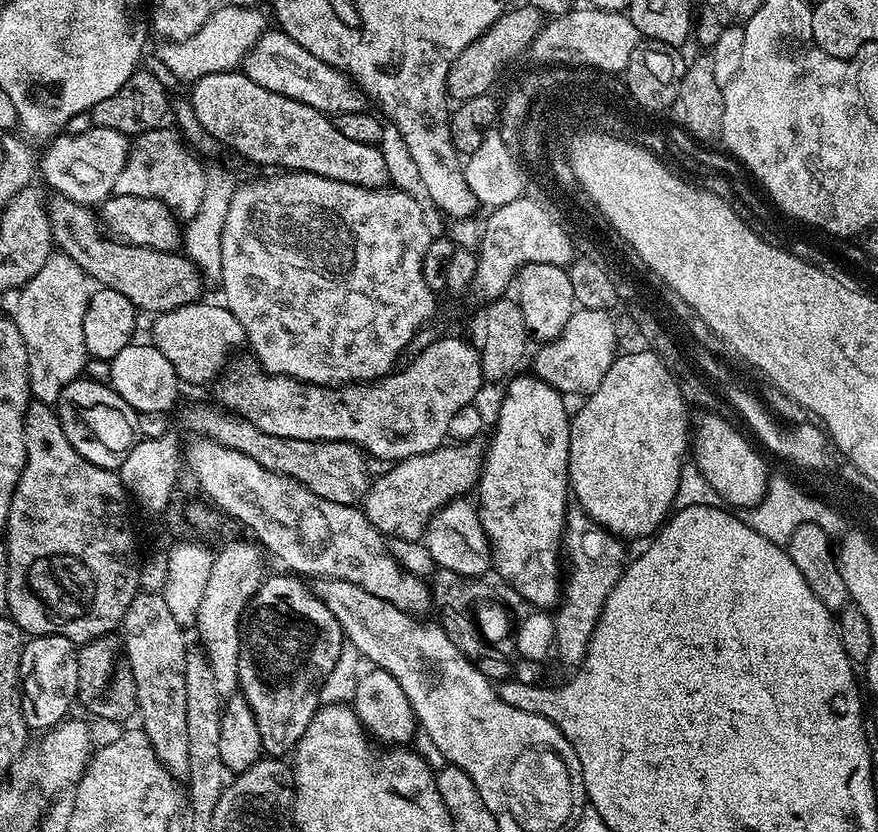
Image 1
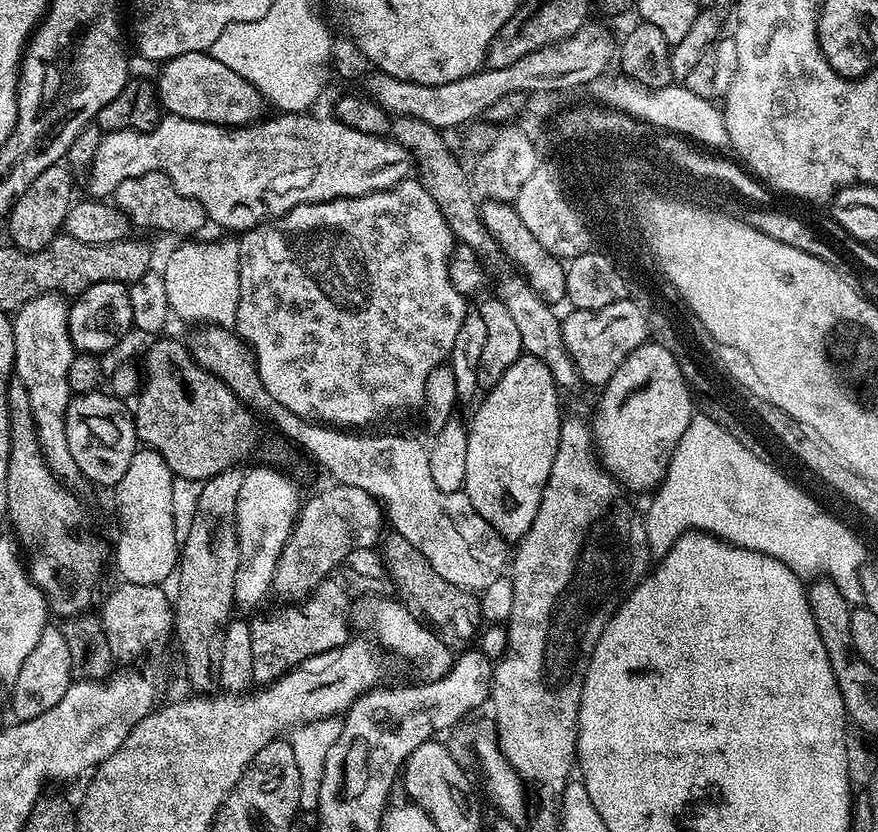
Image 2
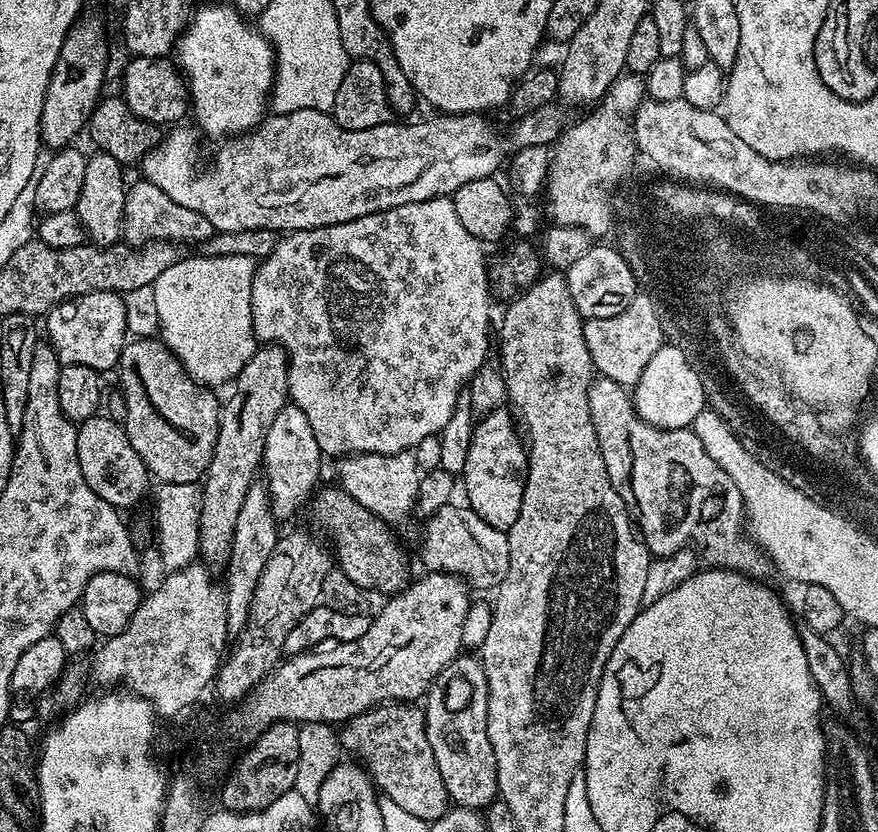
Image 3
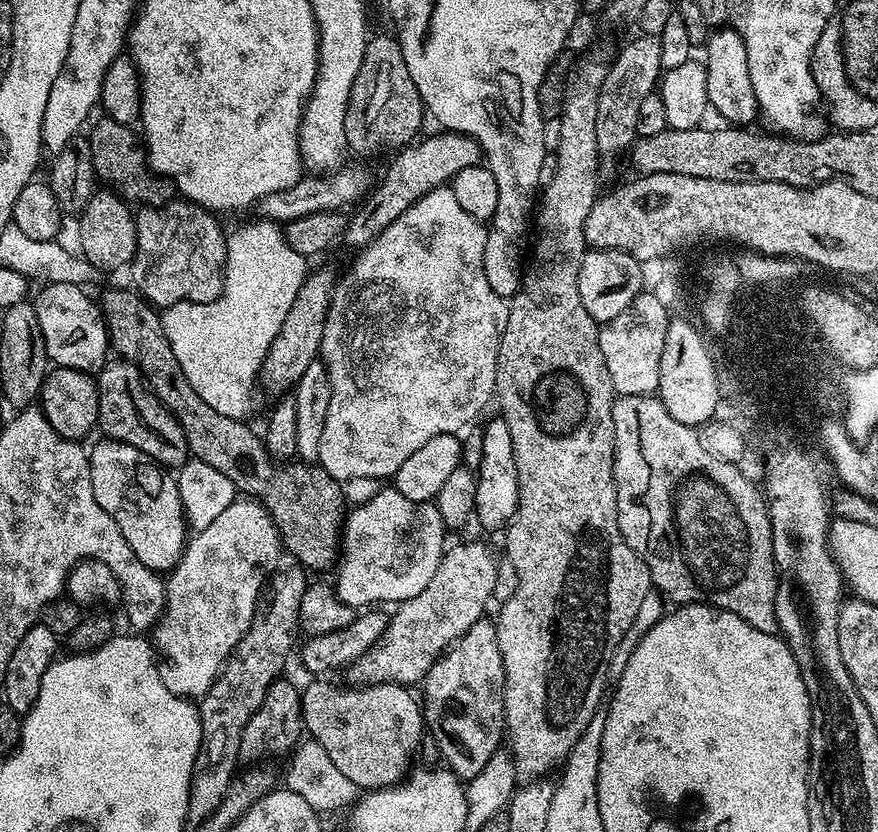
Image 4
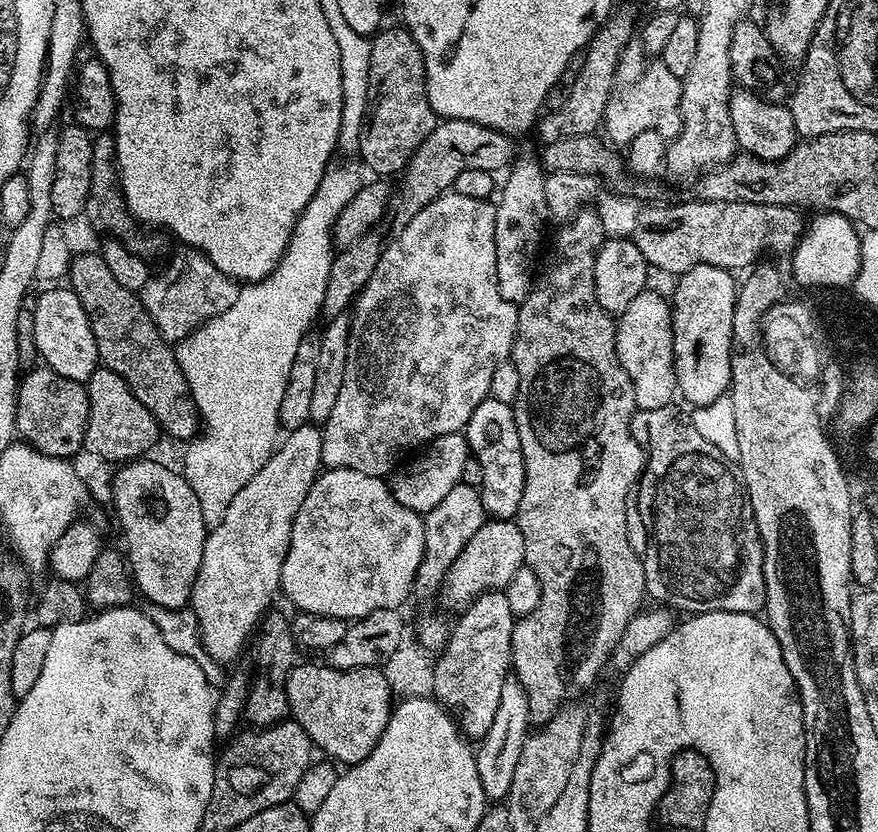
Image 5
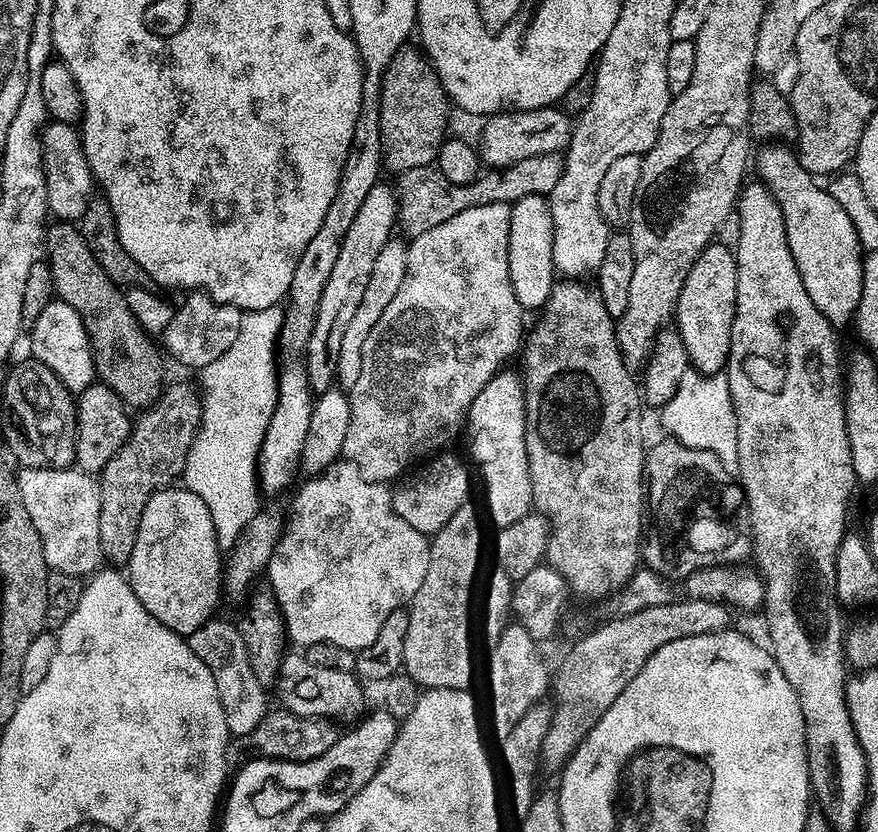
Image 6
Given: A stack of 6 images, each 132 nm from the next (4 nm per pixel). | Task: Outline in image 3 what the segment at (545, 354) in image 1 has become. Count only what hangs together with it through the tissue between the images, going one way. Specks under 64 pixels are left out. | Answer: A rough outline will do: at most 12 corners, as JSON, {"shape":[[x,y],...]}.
{"shape":[[637,294],[614,318],[584,320],[603,379],[638,383],[666,342],[661,309]]}

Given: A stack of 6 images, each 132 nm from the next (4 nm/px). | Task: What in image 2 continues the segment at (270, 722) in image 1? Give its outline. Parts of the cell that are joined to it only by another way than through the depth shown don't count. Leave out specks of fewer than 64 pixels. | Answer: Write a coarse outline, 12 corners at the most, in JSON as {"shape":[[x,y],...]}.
{"shape":[[336,578],[251,621],[254,681],[273,684],[350,639]]}

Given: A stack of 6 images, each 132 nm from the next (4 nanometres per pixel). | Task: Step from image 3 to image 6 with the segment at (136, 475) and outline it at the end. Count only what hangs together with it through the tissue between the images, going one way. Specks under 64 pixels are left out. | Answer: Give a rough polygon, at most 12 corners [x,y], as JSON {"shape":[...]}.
{"shape":[[160,487],[126,563],[135,596],[189,636],[218,602],[206,502]]}

